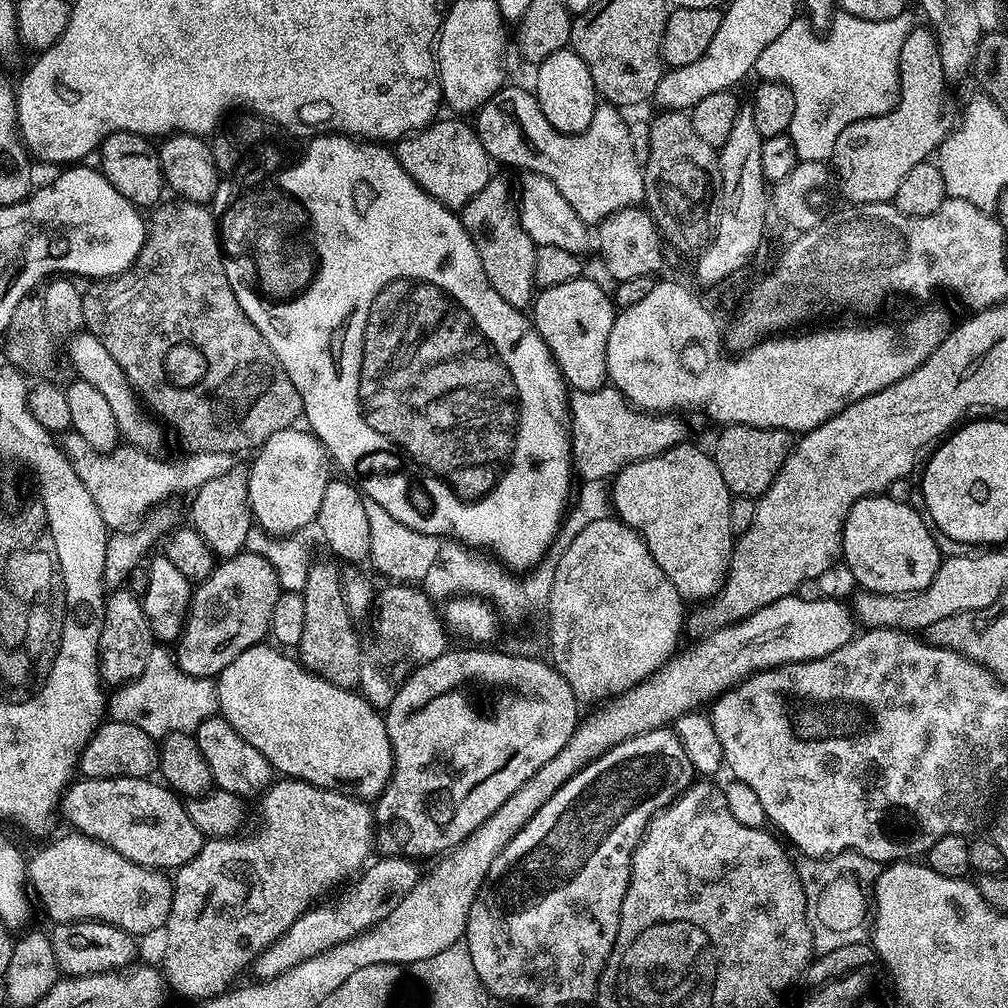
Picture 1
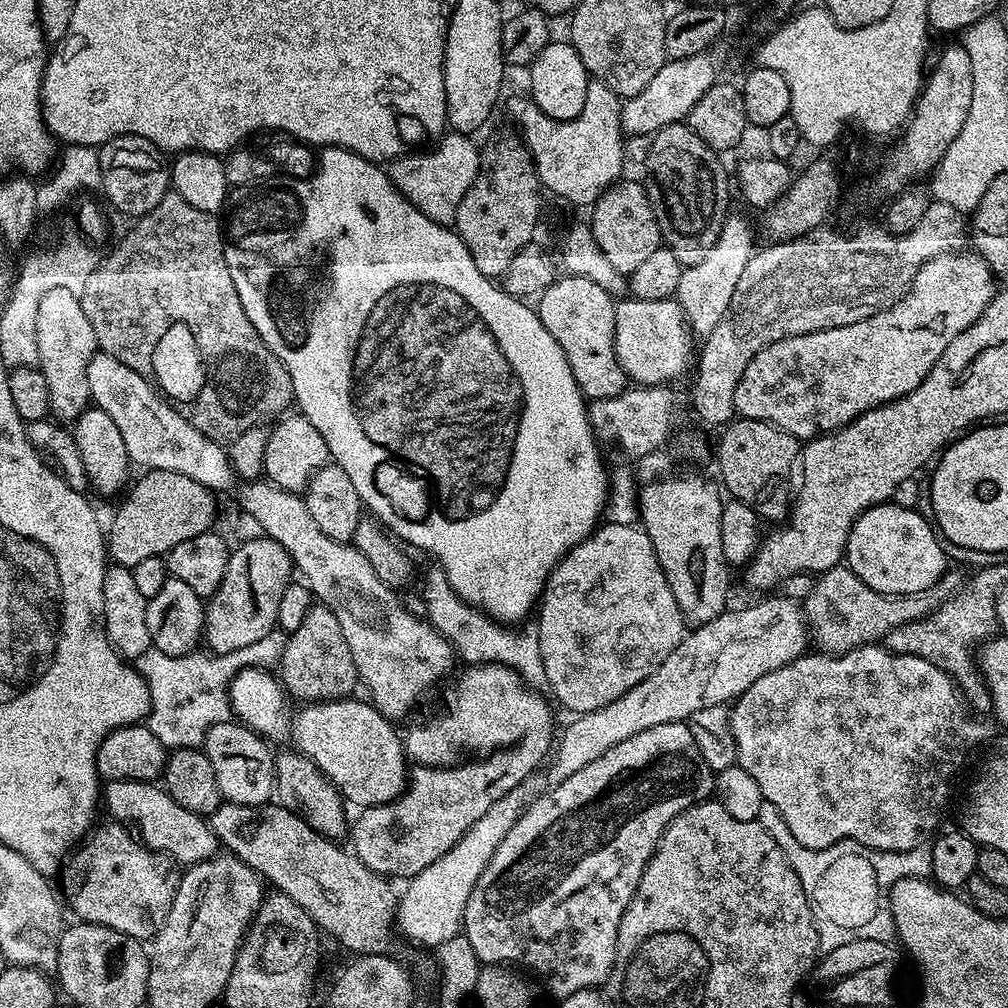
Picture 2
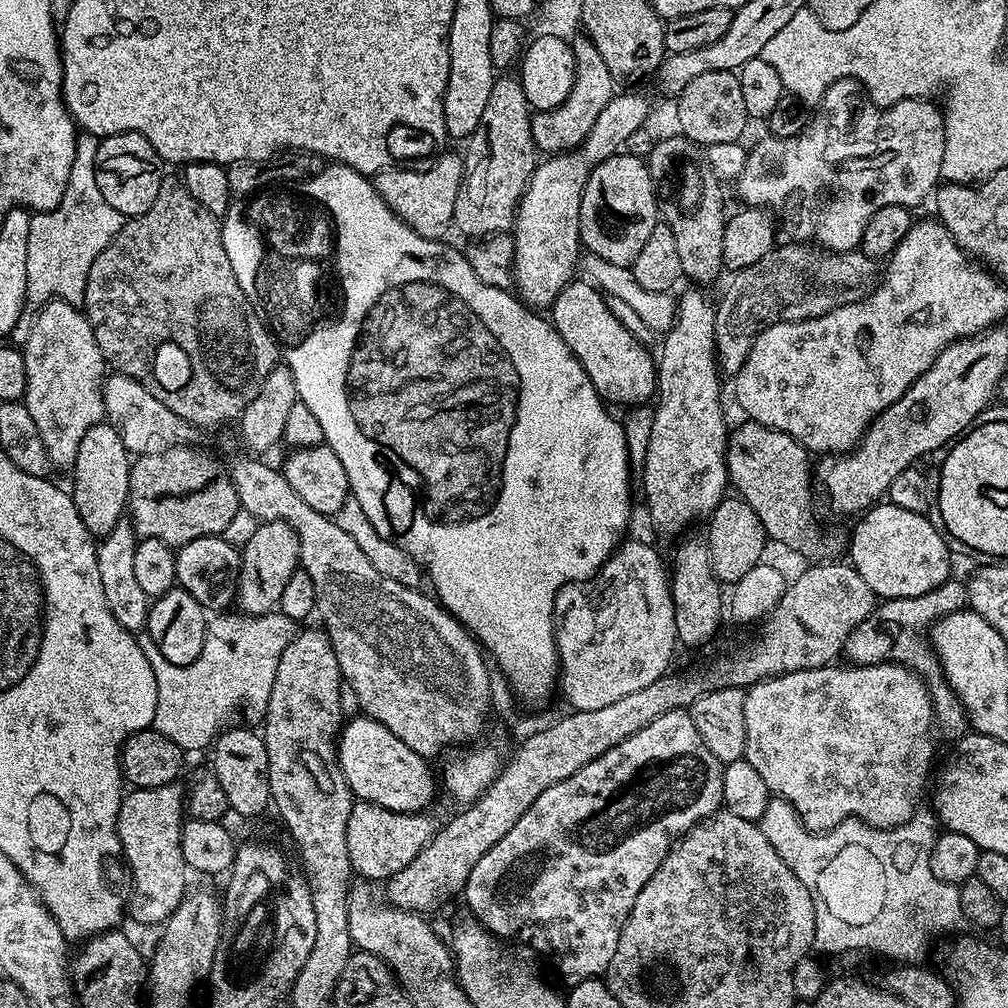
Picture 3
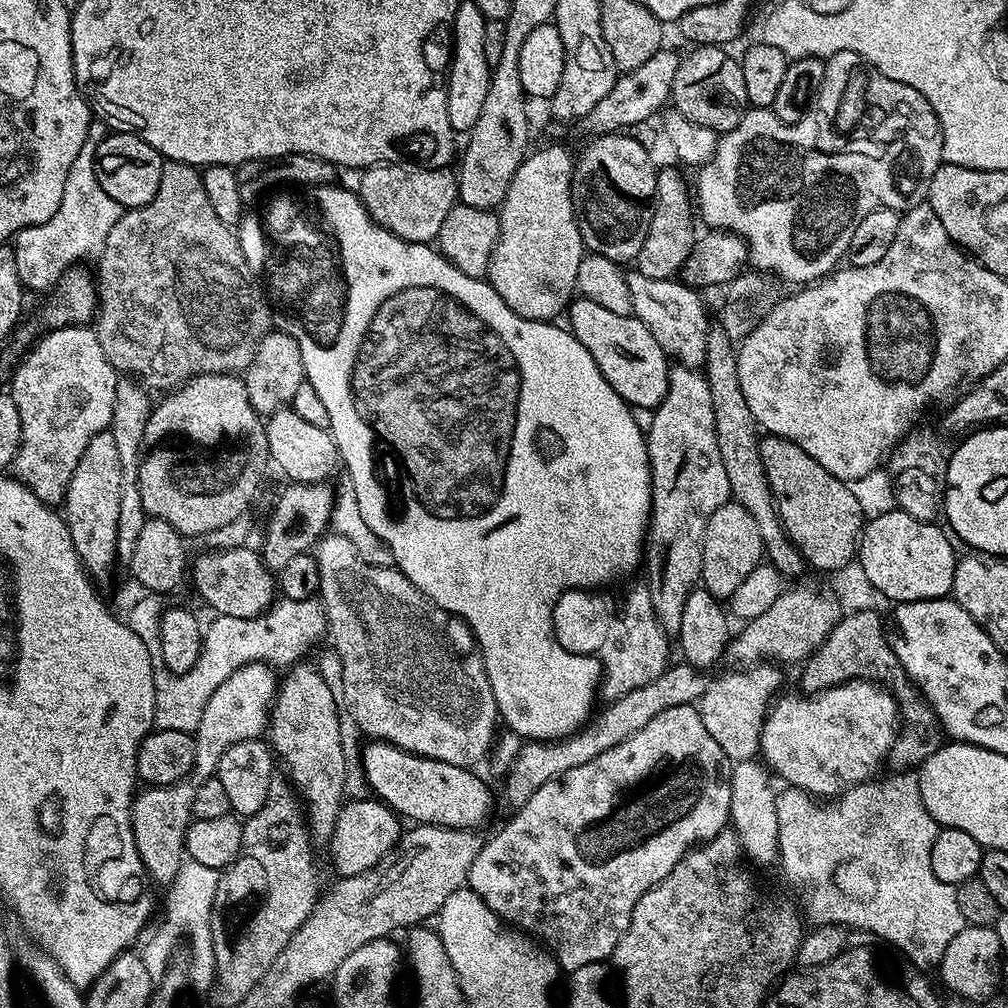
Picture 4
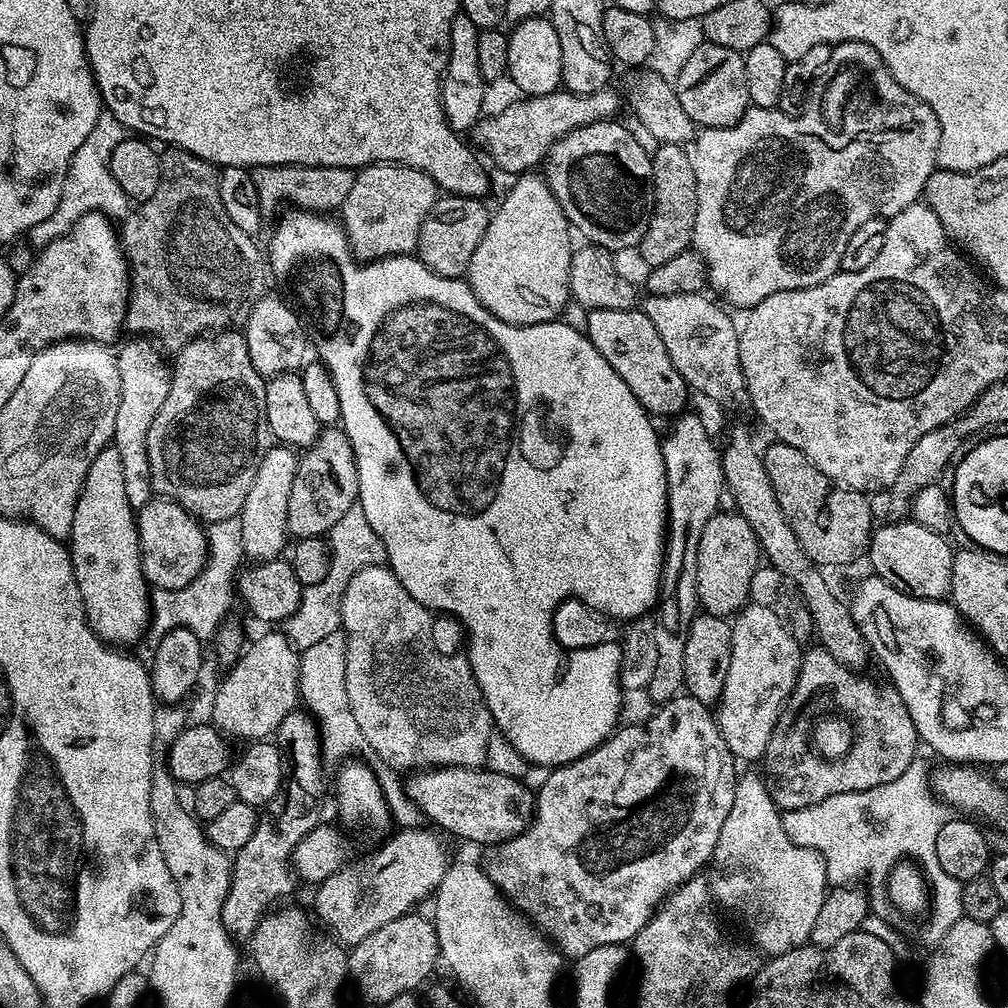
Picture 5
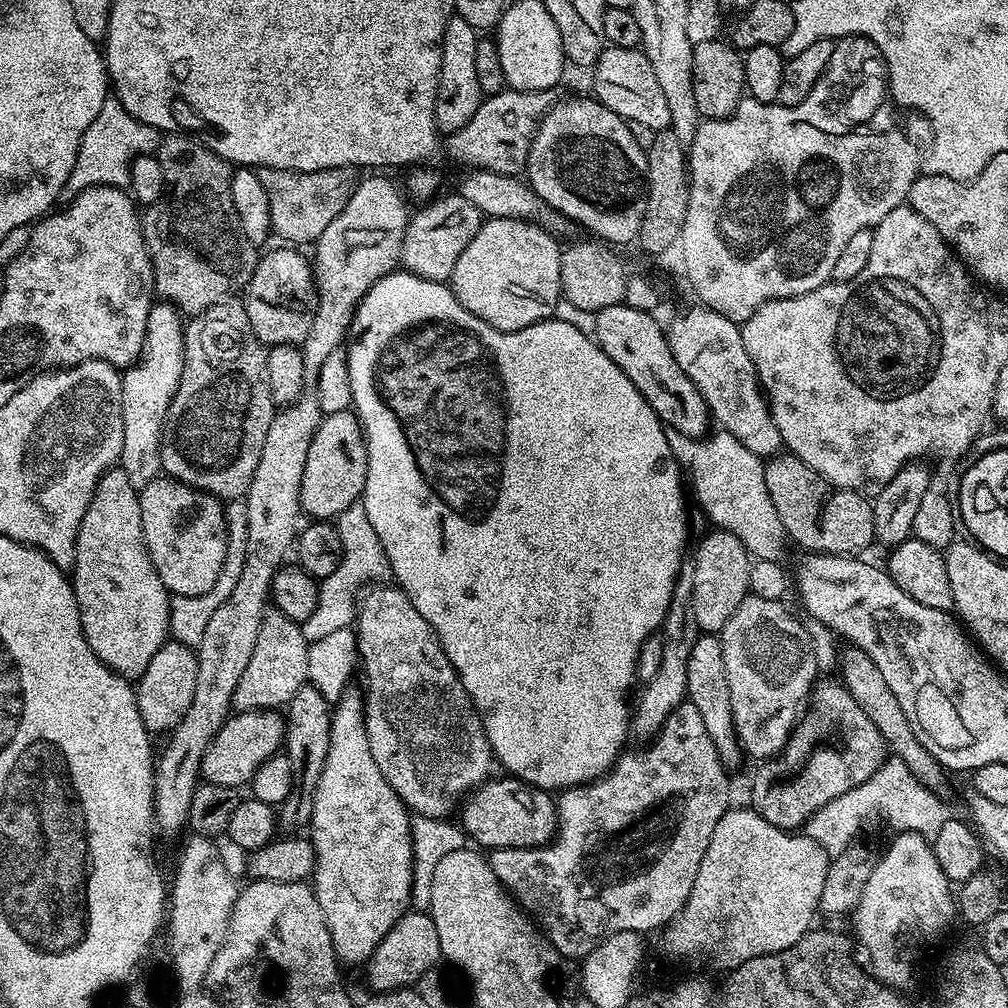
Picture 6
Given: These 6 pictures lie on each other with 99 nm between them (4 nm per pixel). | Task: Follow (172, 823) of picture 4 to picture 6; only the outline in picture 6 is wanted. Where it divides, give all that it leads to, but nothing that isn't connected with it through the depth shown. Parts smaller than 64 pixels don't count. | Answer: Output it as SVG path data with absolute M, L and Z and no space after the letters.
M275 610L265 611L258 630L258 642L254 642L254 654L250 654L250 662L246 670L242 670L242 678L238 678L238 686L232 695L233 709L236 712L283 709L290 698L298 694L298 686L308 680L308 645L297 621Z

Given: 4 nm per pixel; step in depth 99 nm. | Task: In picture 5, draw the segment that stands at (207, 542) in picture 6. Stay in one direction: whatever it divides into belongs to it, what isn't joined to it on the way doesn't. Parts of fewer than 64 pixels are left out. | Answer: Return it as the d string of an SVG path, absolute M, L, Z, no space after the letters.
M154 498L138 509L136 529L140 535L140 565L152 588L182 590L199 574L206 555L206 532L201 521L167 498Z

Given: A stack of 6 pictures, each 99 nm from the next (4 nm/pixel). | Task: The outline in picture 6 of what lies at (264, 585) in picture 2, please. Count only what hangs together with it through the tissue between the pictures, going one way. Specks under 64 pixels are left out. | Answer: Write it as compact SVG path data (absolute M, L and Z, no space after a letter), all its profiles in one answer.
M355 411L330 412L321 419L318 430L310 442L310 450L306 450L306 470L302 470L302 486L300 487L300 510L305 517L316 522L328 522L340 516L352 504L363 497L366 486L366 442L360 419Z

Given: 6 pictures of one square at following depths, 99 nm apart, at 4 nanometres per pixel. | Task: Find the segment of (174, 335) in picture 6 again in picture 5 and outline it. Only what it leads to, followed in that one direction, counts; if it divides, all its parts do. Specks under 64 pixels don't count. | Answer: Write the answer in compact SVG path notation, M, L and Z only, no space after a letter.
M128 338L128 341L126 340L119 345L121 348L116 352L120 397L118 398L118 418L114 418L112 444L122 458L122 482L126 485L126 502L132 509L138 510L154 499L150 460L146 450L146 434L150 434L150 426L158 415L158 410L162 410L162 402L166 402L166 394L170 394L172 373L169 361L166 362L160 357L161 349L151 339Z

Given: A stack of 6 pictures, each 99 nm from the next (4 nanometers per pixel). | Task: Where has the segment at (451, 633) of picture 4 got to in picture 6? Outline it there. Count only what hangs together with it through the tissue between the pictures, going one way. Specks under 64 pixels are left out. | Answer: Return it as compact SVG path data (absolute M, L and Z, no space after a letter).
M369 587L359 597L354 631L356 633L358 668L360 672L361 670L364 671L362 695L364 698L366 734L370 738L370 750L374 757L375 765L382 771L382 776L386 778L388 785L398 794L400 800L403 801L409 811L412 811L415 815L420 814L432 818L447 819L451 817L457 811L459 802L489 777L487 774L494 760L492 747L486 738L486 730L480 717L480 711L474 706L470 694L466 694L466 686L462 686L462 682L458 678L450 658L446 658L446 654L442 650L442 646L438 642L436 632L430 626L430 622L426 622L426 618L422 618L422 614L418 614L418 610L414 610L414 602L410 602L410 598L400 587Z

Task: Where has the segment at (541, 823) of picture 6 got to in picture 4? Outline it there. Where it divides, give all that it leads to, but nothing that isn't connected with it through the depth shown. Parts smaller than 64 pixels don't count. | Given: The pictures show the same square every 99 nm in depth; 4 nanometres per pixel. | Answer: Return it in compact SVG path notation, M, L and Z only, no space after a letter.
M383 742L369 743L368 761L362 767L369 789L375 799L385 803L397 816L416 824L437 824L443 828L479 829L480 823L488 816L488 807L492 804L492 796L488 788L476 776L471 776L467 767L456 767L450 762L418 758L413 752L402 752L398 746Z

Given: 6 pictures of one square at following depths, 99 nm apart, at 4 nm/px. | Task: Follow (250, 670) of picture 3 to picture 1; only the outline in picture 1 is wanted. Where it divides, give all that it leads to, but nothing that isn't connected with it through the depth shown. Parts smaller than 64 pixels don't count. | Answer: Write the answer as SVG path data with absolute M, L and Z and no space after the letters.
M154 646L143 666L143 673L135 681L129 681L121 685L106 702L106 712L109 719L116 721L130 722L131 725L138 726L140 730L145 730L157 740L164 739L172 733L195 733L195 730L208 717L217 715L219 711L219 700L217 698L216 685L213 679L192 677L178 667L173 653L164 646Z

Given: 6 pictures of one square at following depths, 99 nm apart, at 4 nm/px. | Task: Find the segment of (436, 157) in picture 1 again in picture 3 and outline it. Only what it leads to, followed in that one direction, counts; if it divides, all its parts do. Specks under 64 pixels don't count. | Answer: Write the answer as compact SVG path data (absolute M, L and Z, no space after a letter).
M441 155L432 162L437 164L427 166L386 166L374 177L378 194L389 210L422 238L440 240L453 227L454 202L458 202L458 190L464 181L464 162L459 155L448 155Z

